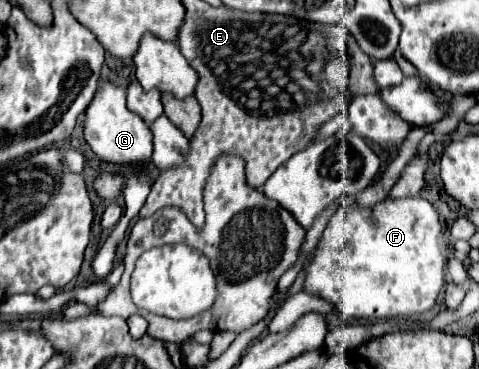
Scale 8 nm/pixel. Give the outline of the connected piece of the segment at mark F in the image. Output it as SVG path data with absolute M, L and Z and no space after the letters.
M386 196L372 208L356 204L338 206L322 232L314 256L308 262L302 290L330 302L344 320L352 318L398 320L424 314L432 310L444 286L446 256L440 238L442 238L442 226L438 222L438 212L428 200L422 200L422 196L410 196L410 198Z

